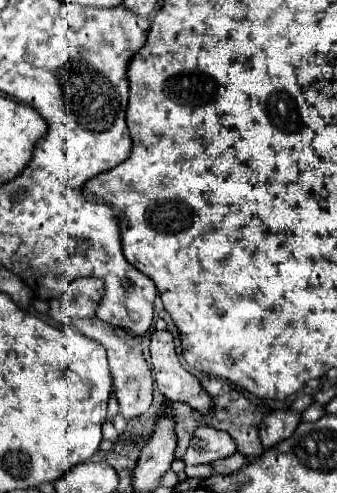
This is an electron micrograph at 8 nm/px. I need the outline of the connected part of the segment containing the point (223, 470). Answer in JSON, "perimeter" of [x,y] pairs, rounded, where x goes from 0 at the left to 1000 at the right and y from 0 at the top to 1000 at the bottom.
{"perimeter":[[[700,917],[694,925],[677,925],[677,929],[665,929],[665,933],[641,933],[641,937],[623,941],[623,945],[629,945],[635,957],[647,957],[647,961],[688,961],[688,957],[706,957],[706,949],[724,945],[724,941],[730,941],[730,929]]]}

